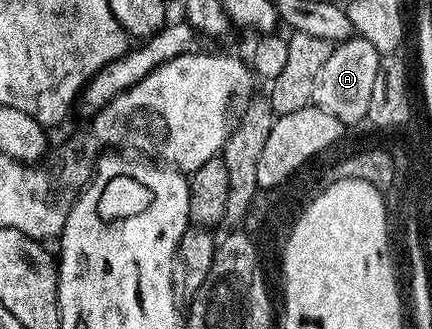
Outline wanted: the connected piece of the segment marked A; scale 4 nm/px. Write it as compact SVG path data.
M356 35L334 44L327 64L319 70L319 76L315 79L313 104L327 111L327 115L335 115L342 126L349 127L359 124L360 121L364 122L369 116L371 91L375 87L375 75L379 71L381 58L382 54L377 53L375 47L367 43L367 39Z

